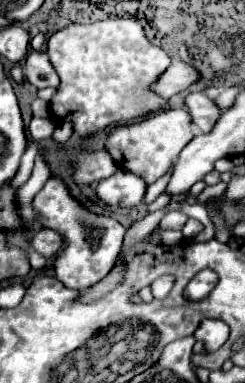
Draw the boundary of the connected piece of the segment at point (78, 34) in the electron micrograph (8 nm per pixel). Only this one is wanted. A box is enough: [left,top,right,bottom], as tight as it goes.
[46,20,170,146]

